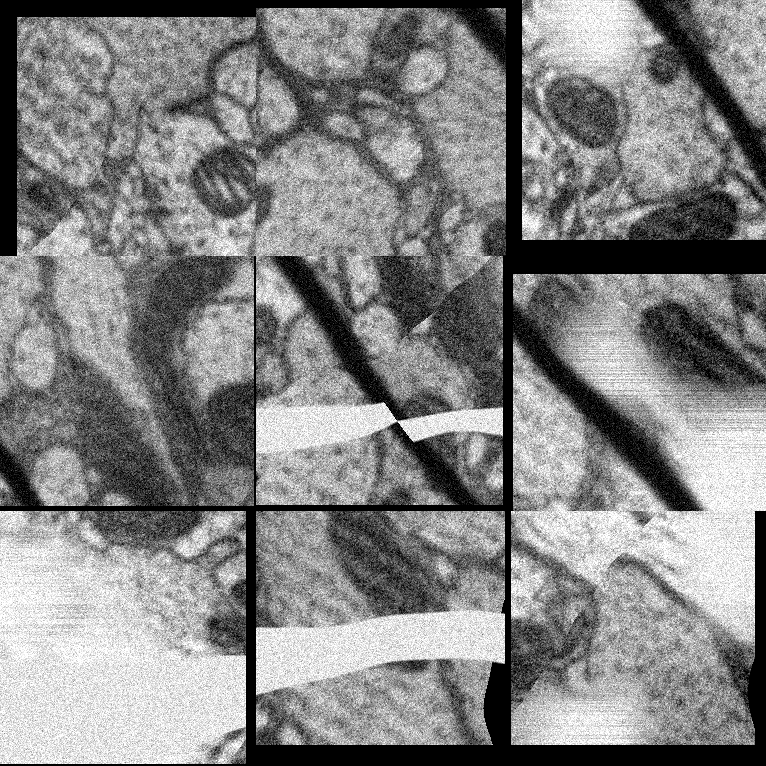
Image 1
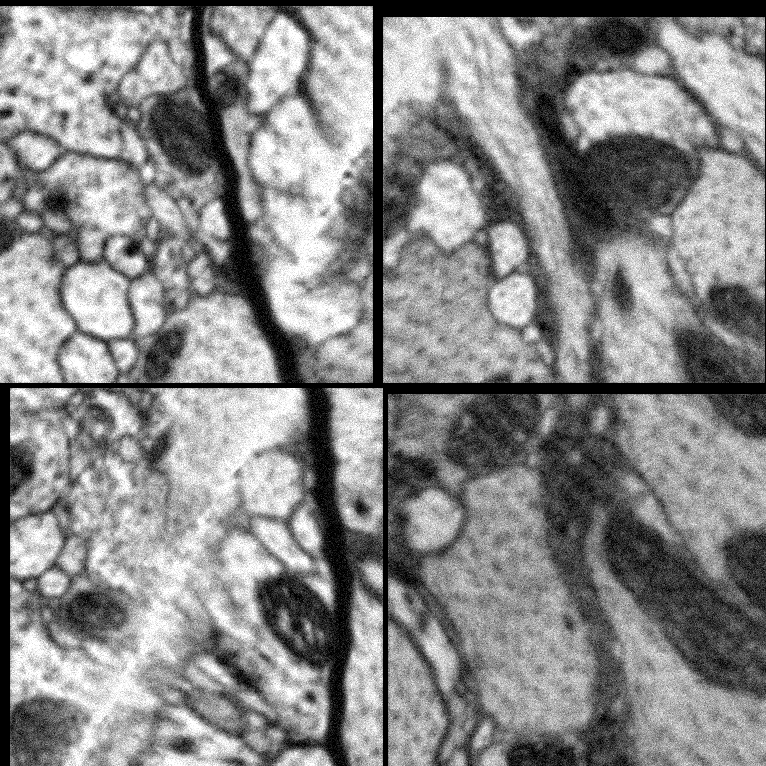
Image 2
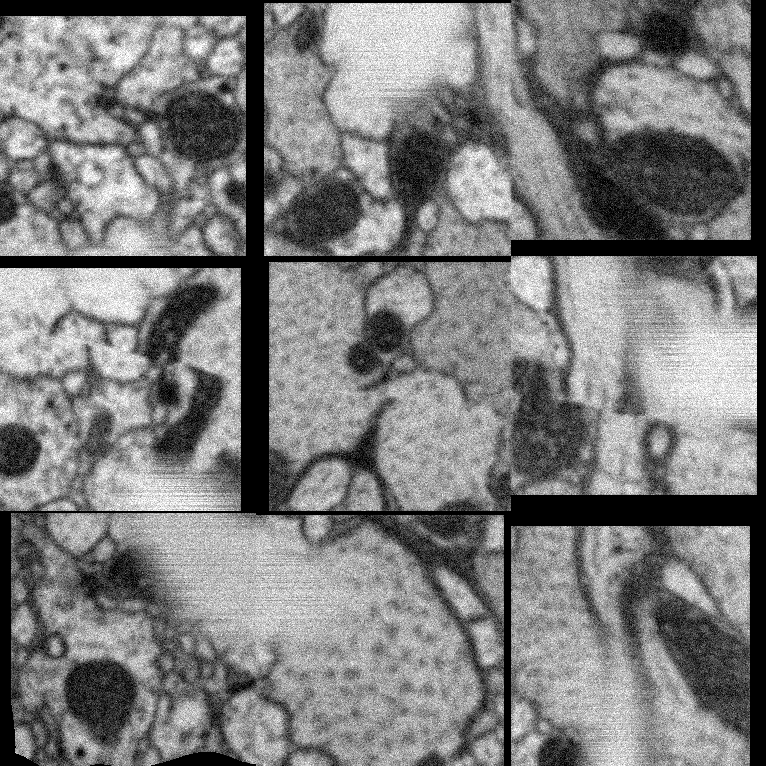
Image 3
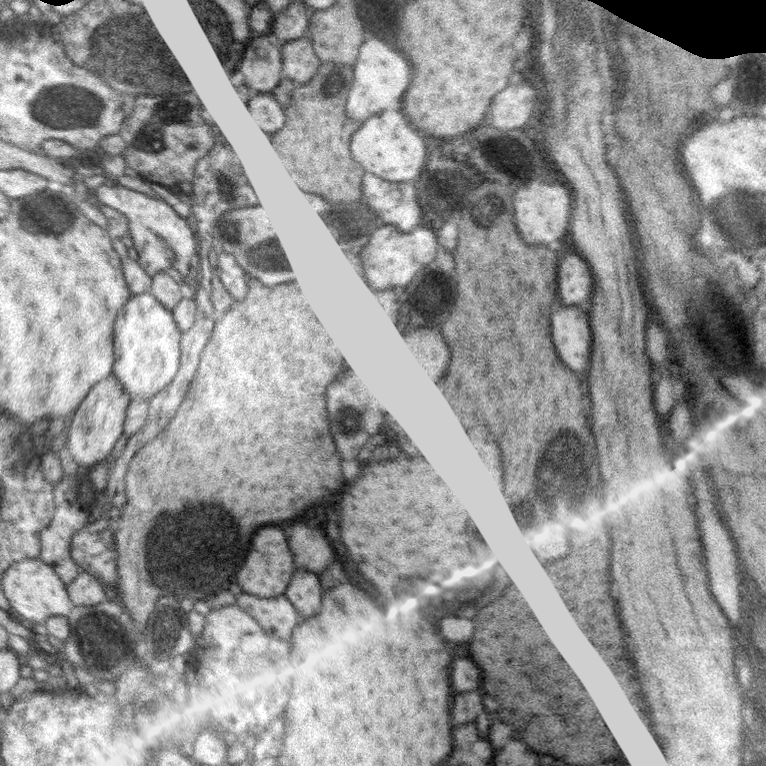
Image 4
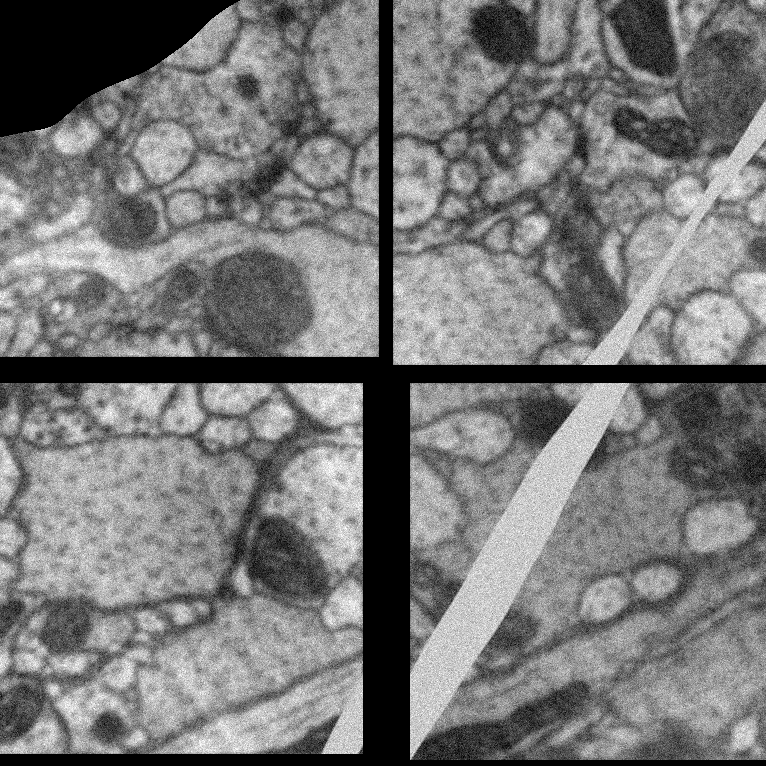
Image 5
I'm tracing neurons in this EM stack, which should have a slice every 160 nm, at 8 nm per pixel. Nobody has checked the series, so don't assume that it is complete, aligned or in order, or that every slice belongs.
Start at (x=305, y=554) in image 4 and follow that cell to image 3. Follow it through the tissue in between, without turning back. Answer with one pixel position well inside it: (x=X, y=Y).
(x=365, y=504)

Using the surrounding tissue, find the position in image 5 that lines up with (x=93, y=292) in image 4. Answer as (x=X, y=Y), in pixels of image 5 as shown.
(x=417, y=94)

